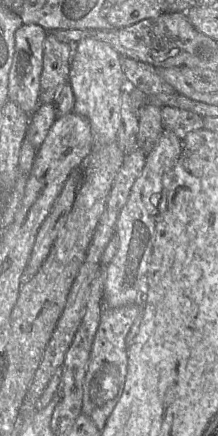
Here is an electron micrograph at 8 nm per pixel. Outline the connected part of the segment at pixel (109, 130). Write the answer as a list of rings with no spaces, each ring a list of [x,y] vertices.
[[[87,36],[73,46],[69,79],[74,95],[74,112],[86,117],[94,145],[117,141],[120,128],[120,99],[126,81],[120,54],[109,44]]]

